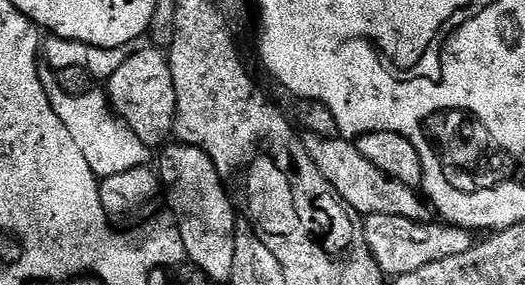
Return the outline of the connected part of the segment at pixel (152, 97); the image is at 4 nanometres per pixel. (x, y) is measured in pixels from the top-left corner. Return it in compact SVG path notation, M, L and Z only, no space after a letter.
M143 48L123 60L115 68L105 87L106 95L119 118L126 121L143 142L149 146L166 145L167 135L175 131L175 115L179 105L171 61L166 51Z

